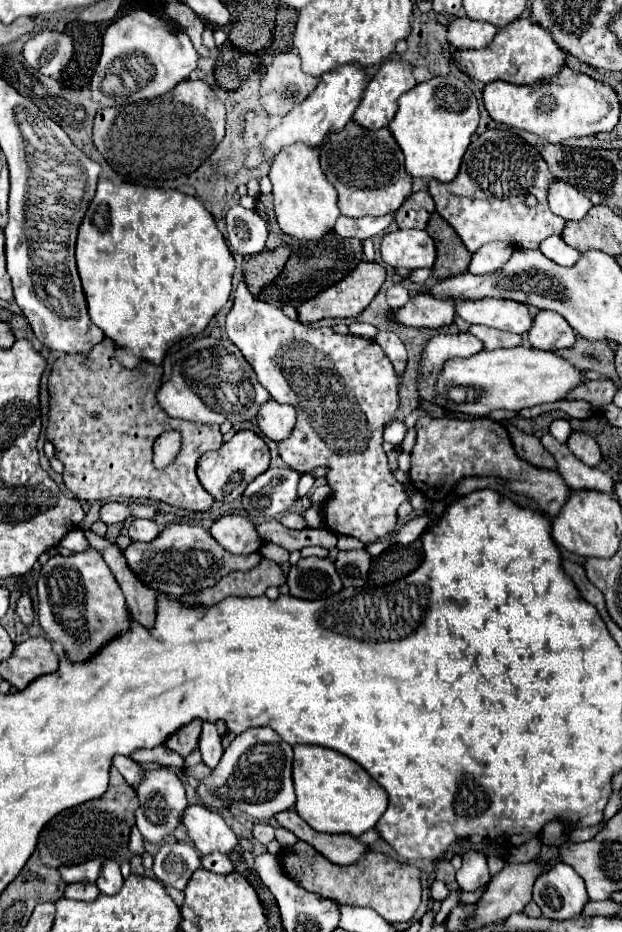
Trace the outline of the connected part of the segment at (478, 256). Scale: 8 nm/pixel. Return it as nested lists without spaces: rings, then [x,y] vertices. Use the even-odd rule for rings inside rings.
[[[490,242],[480,247],[468,264],[470,274],[490,274],[500,270],[512,256],[514,248],[504,242]]]

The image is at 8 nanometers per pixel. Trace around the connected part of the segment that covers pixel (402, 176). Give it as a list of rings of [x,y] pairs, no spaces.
[[[350,122],[350,124],[346,124],[346,128],[342,132],[334,132],[334,136],[330,136],[330,140],[326,140],[326,144],[322,144],[320,160],[322,160],[322,170],[324,170],[326,178],[338,192],[338,208],[344,216],[350,216],[350,218],[386,216],[390,212],[396,212],[412,192],[412,176],[404,170],[404,156],[400,154],[400,148],[388,128],[370,132],[370,130]]]

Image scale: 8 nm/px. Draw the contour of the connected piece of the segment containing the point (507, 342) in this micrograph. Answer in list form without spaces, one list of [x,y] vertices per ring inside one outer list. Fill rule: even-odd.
[[[472,324],[468,326],[468,332],[478,336],[484,342],[486,350],[496,350],[496,348],[514,348],[522,344],[522,336],[520,334],[512,334],[512,332],[502,332],[496,328],[488,328],[488,326],[478,326]]]

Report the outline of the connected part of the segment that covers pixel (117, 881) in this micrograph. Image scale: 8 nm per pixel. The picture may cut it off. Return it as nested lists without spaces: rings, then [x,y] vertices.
[[[106,860],[102,870],[100,870],[100,876],[96,880],[96,886],[100,888],[102,894],[116,894],[120,892],[122,888],[122,874],[120,874],[120,866],[118,862],[114,860]]]

